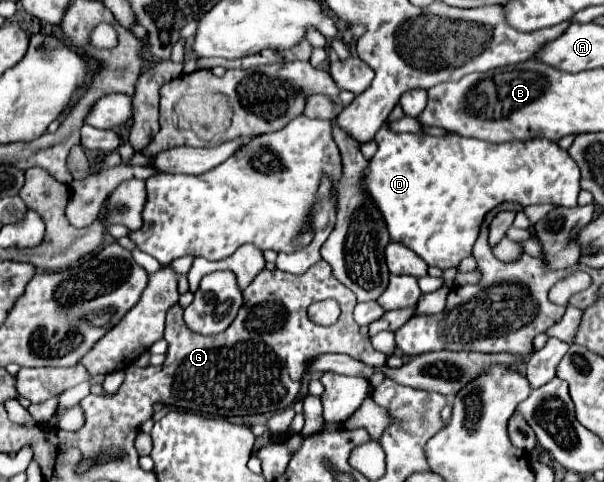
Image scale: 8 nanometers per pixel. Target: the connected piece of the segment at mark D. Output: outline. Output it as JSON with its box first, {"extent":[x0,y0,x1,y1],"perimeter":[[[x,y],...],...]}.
{"extent":[363,127,579,269],"perimeter":[[[381,127],[377,133],[377,153],[363,171],[363,189],[373,199],[383,215],[389,229],[391,241],[399,241],[413,249],[427,265],[439,269],[457,267],[465,257],[471,255],[473,243],[479,235],[485,215],[505,201],[521,203],[523,207],[535,203],[551,203],[573,207],[577,205],[579,187],[579,165],[571,155],[557,145],[557,141],[545,137],[531,137],[527,141],[489,143],[475,137],[463,137],[459,133],[447,133],[441,137],[415,135],[415,133],[393,133]]]}

